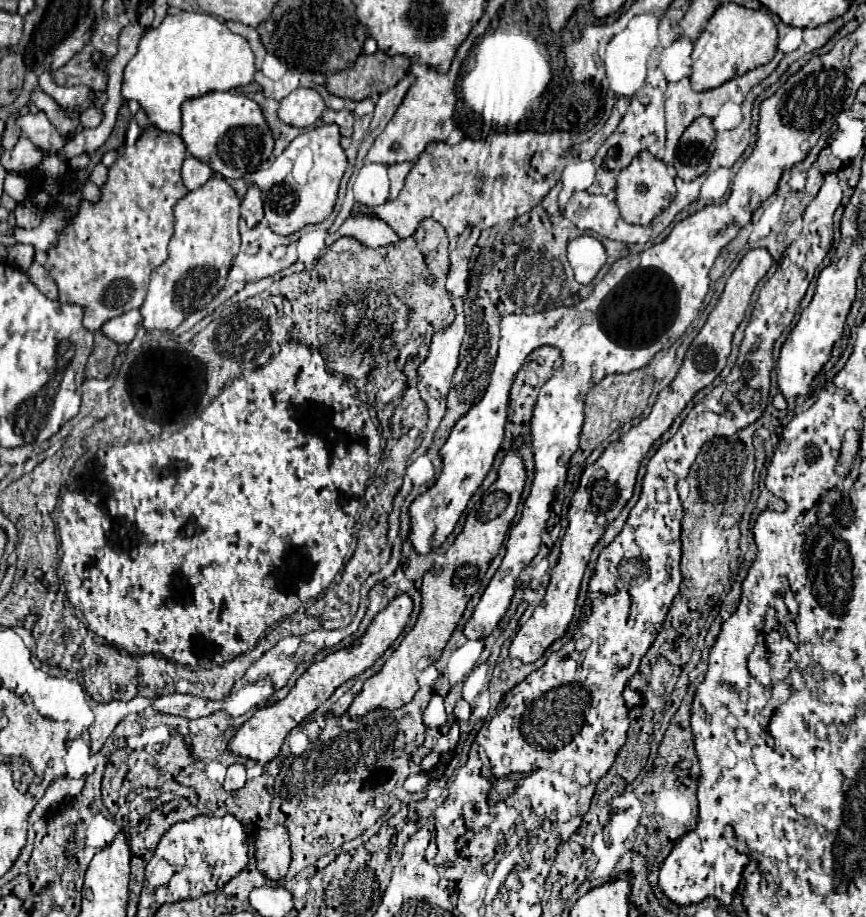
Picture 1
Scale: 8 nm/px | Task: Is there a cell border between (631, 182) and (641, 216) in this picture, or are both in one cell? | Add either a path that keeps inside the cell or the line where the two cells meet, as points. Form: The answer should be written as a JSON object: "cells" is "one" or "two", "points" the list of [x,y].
{"cells":"one","points":[[645,215]]}

